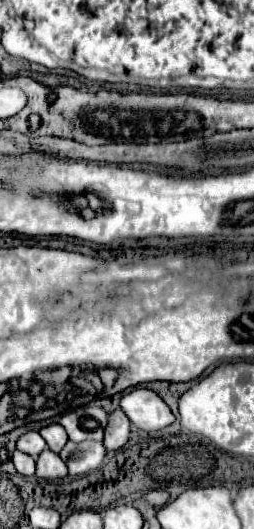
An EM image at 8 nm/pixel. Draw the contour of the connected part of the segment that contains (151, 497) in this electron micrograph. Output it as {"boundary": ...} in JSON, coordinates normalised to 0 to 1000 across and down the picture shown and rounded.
{"boundary":[[[598,926],[575,934],[575,941],[606,960],[638,960],[669,945],[669,934],[654,926]]]}

